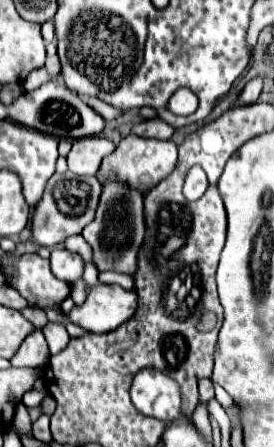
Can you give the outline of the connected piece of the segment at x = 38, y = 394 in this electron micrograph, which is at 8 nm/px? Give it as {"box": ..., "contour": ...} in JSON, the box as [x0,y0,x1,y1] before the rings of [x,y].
{"box":[23,389,47,407],"contour":[[[43,389],[43,391],[27,391],[25,395],[23,395],[23,405],[25,407],[39,407],[41,405],[41,401],[47,397],[47,391]]]}

